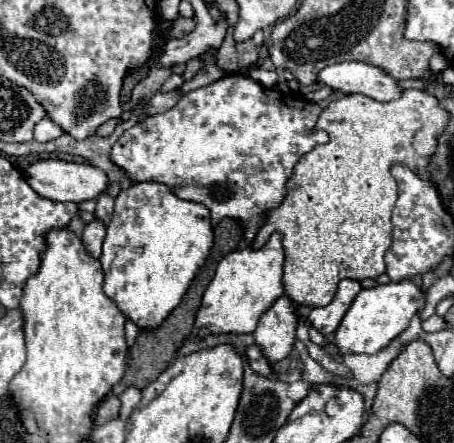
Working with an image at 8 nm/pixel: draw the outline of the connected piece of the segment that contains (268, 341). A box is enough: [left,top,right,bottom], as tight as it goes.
[252,296,298,364]

